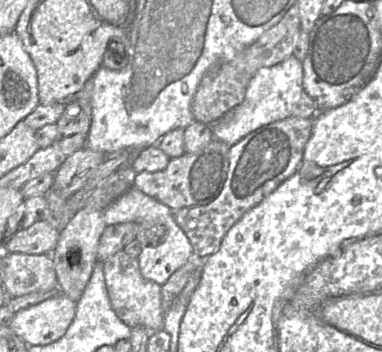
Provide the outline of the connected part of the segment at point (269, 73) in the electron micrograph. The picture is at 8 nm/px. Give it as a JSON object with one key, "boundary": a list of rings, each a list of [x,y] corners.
{"boundary":[[[293,55],[289,56],[288,58],[286,58],[282,62],[280,62],[279,64],[276,64],[276,65],[271,66],[271,67],[265,67],[265,68],[259,69],[255,73],[255,75],[251,78],[251,80],[247,86],[243,102],[241,104],[239,104],[238,106],[235,106],[232,109],[230,109],[229,111],[227,111],[222,117],[220,117],[218,120],[216,120],[216,122],[214,124],[207,124],[207,125],[212,125],[213,138],[216,138],[216,139],[224,142],[225,144],[227,144],[230,147],[230,146],[236,144],[238,141],[240,141],[242,138],[244,138],[249,133],[251,133],[251,132],[253,132],[253,131],[255,131],[261,127],[292,116],[294,104],[297,101],[301,92],[303,91],[302,81],[303,81],[303,65],[302,65],[302,62],[299,61],[298,59],[296,59]]]}

